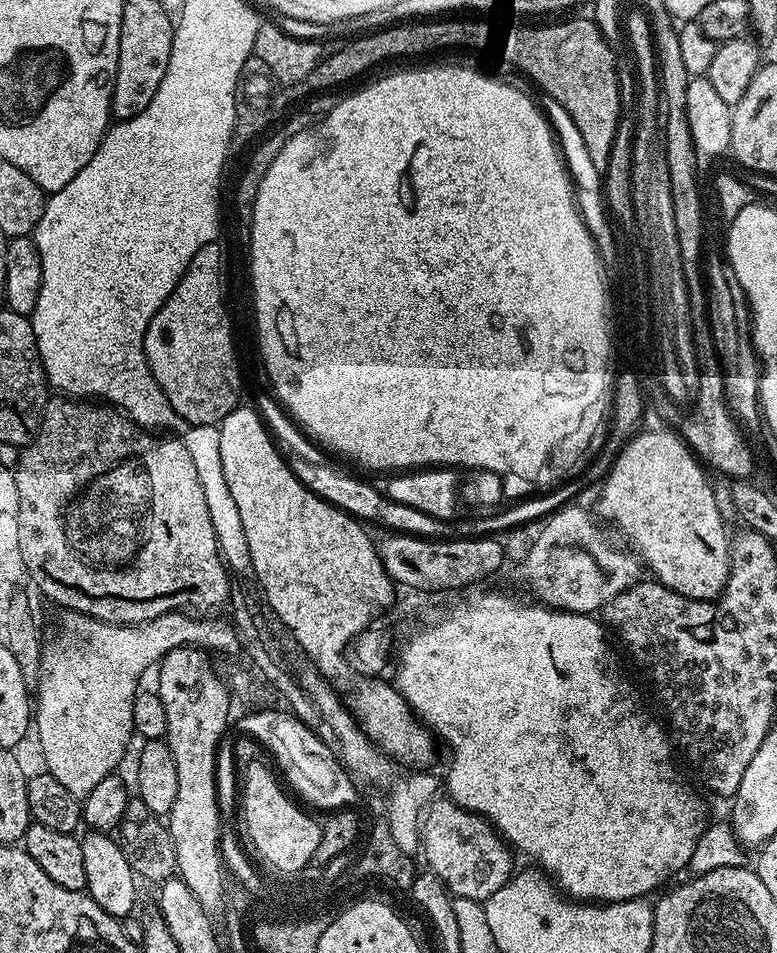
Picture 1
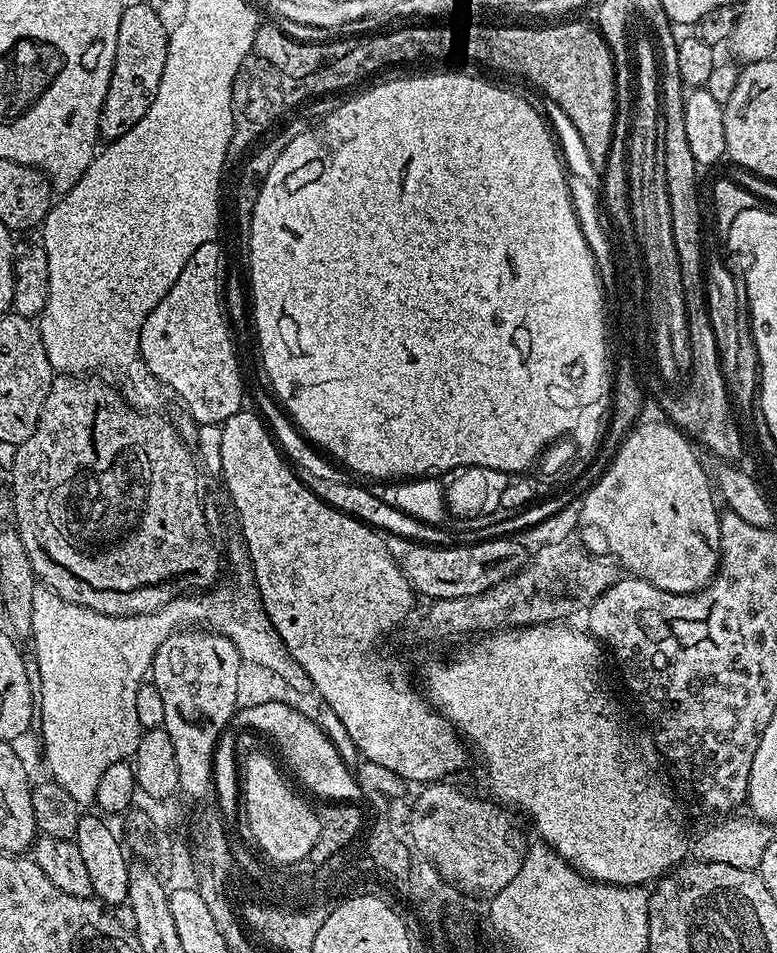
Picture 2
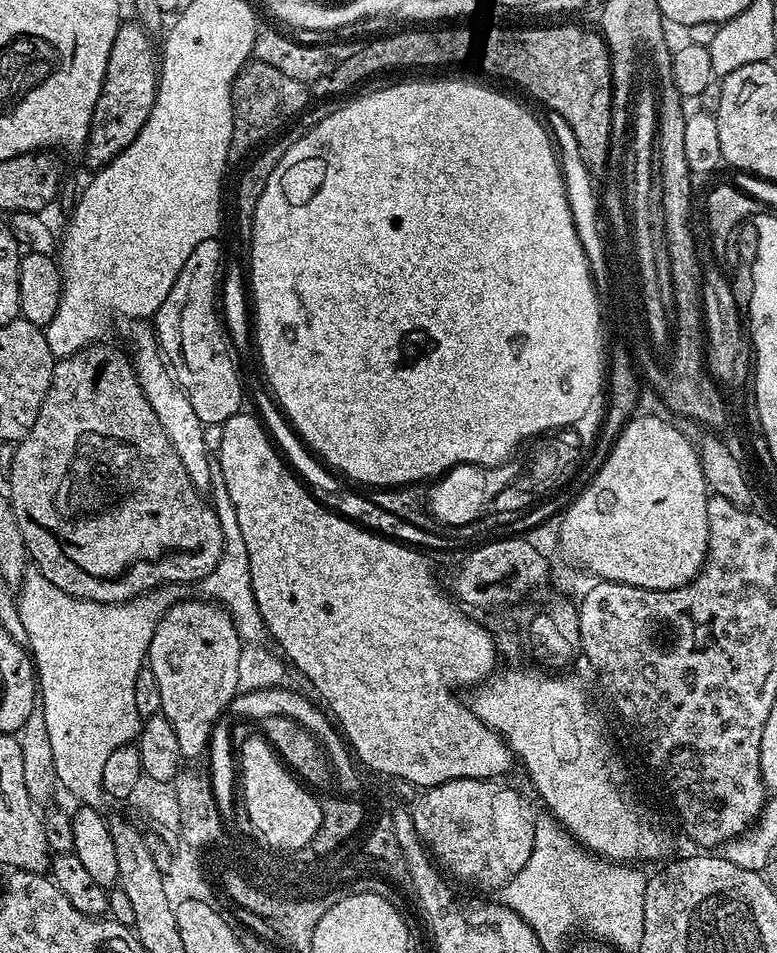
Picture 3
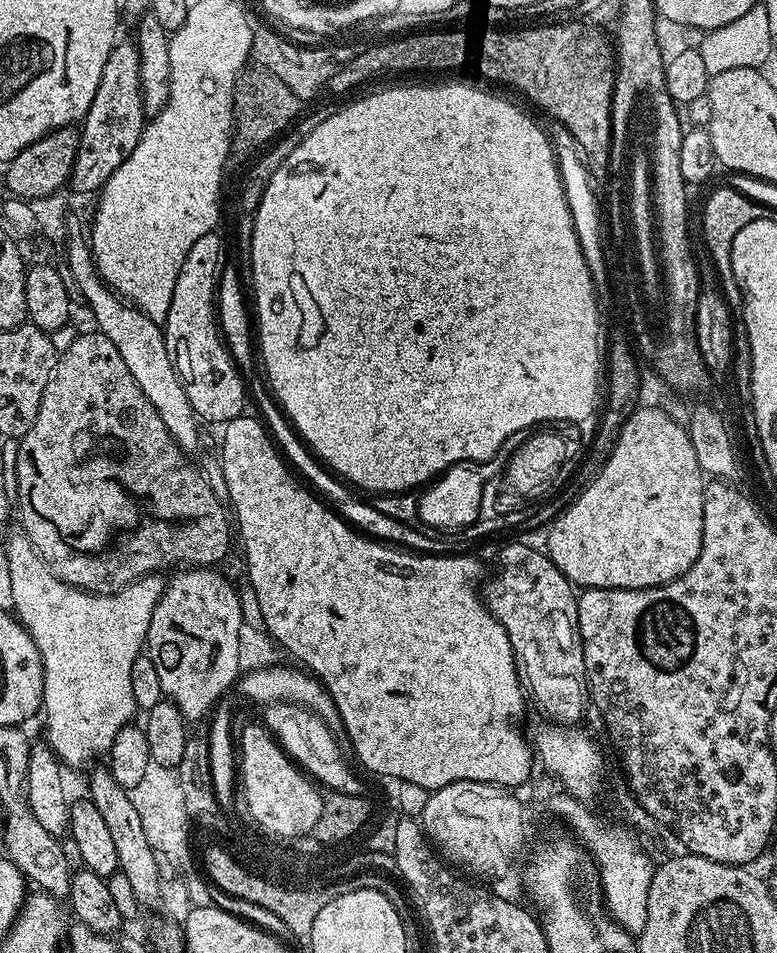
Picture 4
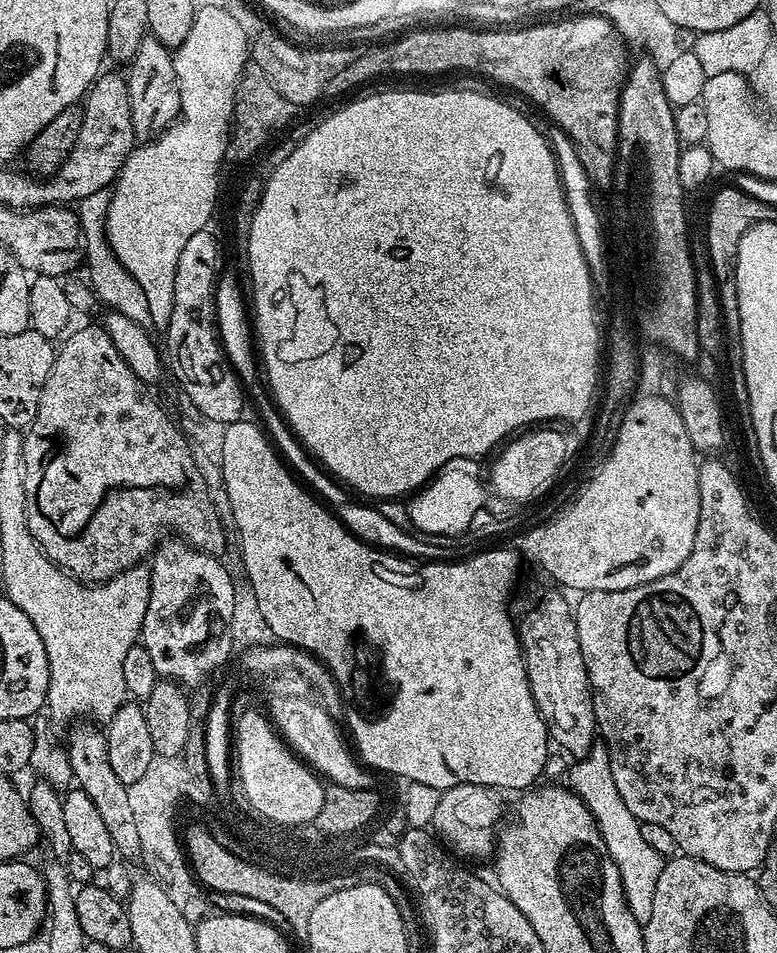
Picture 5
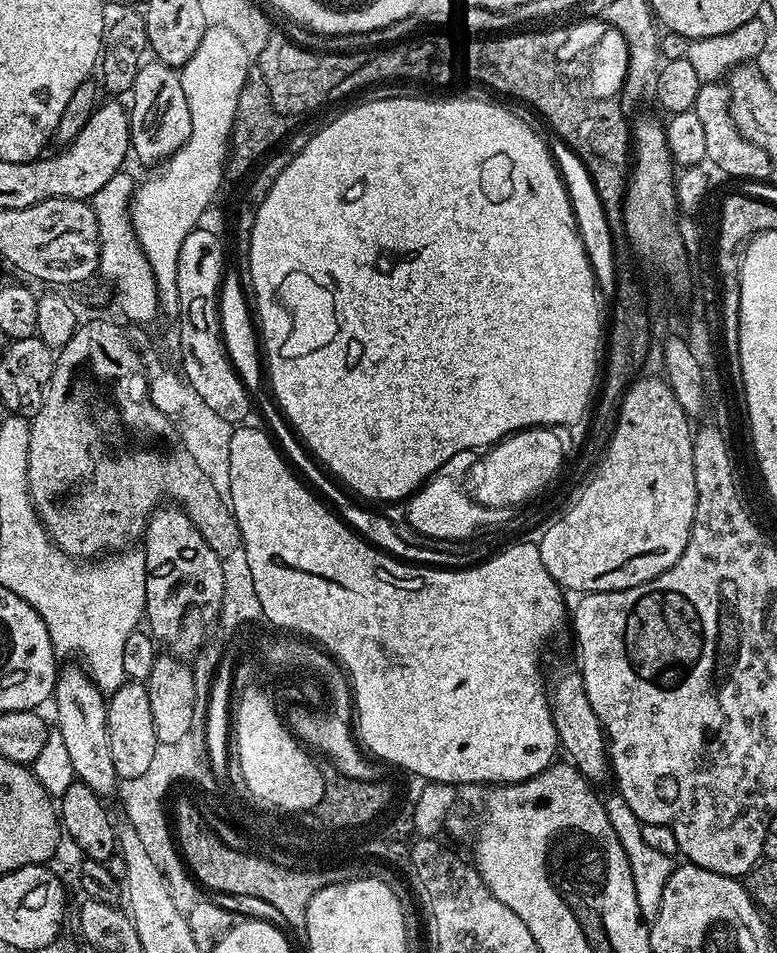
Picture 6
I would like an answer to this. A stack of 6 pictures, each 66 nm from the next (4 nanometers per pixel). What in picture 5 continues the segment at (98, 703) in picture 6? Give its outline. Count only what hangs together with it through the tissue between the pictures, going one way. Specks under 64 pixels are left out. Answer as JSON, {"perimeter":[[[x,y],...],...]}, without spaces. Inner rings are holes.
{"perimeter":[[[80,722],[76,729],[66,739],[66,747],[73,767],[73,781],[94,802],[98,814],[106,821],[106,830],[110,830],[110,838],[114,838],[114,846],[117,853],[123,856],[141,855],[140,839],[138,838],[138,826],[134,822],[134,809],[130,806],[130,794],[128,785],[123,784],[110,767],[110,750],[108,738],[103,731],[100,732],[95,723]]]}

